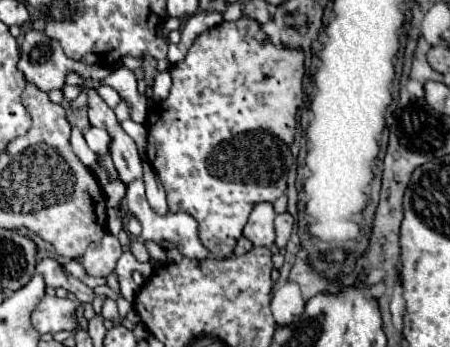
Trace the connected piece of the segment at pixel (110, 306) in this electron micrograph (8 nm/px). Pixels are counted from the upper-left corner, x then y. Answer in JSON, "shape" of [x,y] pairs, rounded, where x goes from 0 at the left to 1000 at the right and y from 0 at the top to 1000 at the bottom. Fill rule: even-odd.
{"shape":[[[233,862],[233,873],[229,873],[229,896],[224,896],[224,908],[233,914],[233,919],[242,919],[242,925],[251,925],[256,937],[264,931],[264,902],[260,902],[260,873],[251,867],[251,862]]]}

